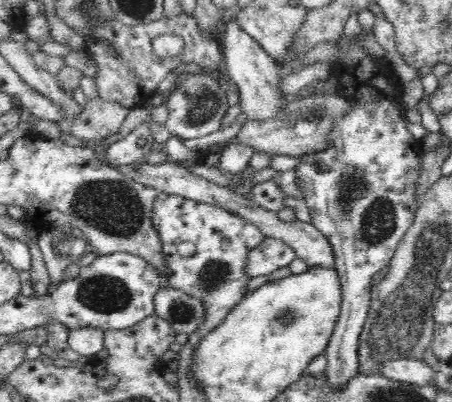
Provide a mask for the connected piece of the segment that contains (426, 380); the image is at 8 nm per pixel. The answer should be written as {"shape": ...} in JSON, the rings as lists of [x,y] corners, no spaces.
{"shape":[[[403,357],[384,359],[380,367],[377,365],[377,371],[389,379],[411,385],[434,385],[433,370],[420,359],[412,360]]]}

